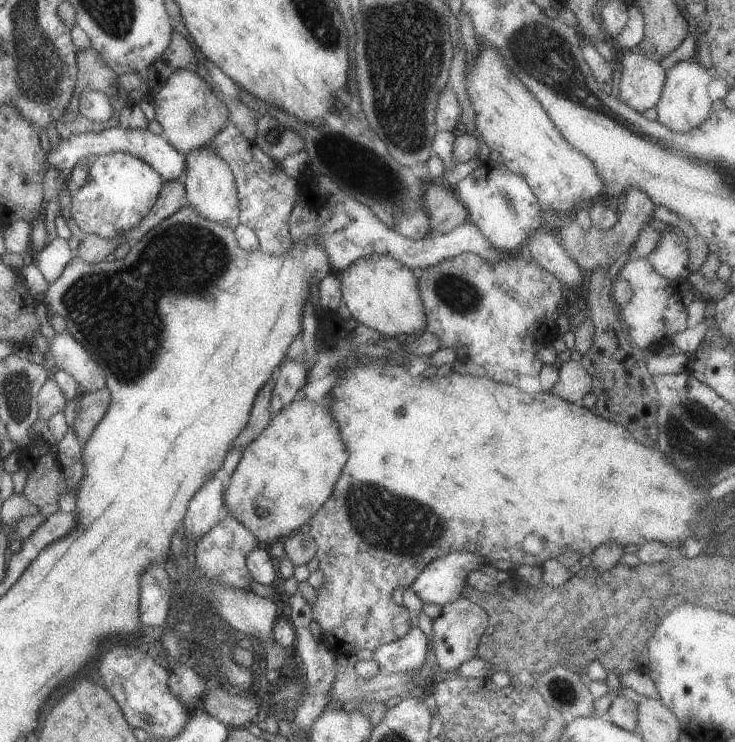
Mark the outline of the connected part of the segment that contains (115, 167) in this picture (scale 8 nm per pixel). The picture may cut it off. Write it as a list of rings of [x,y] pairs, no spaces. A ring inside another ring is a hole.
[[[121,151],[98,155],[88,166],[88,174],[83,184],[70,194],[71,218],[83,235],[97,234],[113,240],[135,228],[145,214],[151,210],[162,178],[157,171],[140,158]]]

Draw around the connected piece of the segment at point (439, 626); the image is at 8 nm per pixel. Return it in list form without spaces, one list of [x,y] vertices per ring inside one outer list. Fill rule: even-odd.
[[[463,596],[451,604],[444,604],[440,614],[431,619],[432,640],[429,648],[432,650],[443,675],[454,673],[460,664],[475,657],[475,650],[486,629],[487,621],[487,613]]]

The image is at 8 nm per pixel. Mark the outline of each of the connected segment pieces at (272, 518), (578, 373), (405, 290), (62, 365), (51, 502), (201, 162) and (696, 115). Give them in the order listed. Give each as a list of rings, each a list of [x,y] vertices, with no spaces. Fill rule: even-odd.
[[[327,393],[315,402],[297,398],[290,402],[287,410],[280,410],[271,417],[270,423],[244,446],[235,470],[230,474],[229,485],[223,492],[223,509],[241,522],[257,542],[270,544],[283,541],[300,526],[309,523],[313,514],[329,498],[335,478],[339,478],[347,460],[347,449],[341,440],[339,427],[335,426],[335,420],[329,414],[329,400]],[[251,499],[255,500],[255,504],[265,502],[261,506],[269,506],[269,512],[259,512],[259,516],[254,517]]]
[[[579,361],[563,362],[559,367],[559,378],[551,393],[564,401],[579,402],[585,394],[591,393],[591,376],[585,372]]]
[[[379,254],[356,258],[336,277],[339,279],[341,300],[350,316],[360,325],[367,326],[385,337],[419,334],[425,328],[425,312],[419,298],[417,279],[412,269],[394,258]]]
[[[55,333],[47,349],[53,356],[54,370],[67,372],[83,392],[95,392],[105,387],[103,371],[69,333]]]
[[[31,436],[33,446],[29,448],[19,449],[19,462],[23,462],[23,468],[29,472],[25,476],[25,488],[23,488],[23,496],[29,504],[33,504],[37,508],[37,512],[33,516],[23,516],[19,518],[14,527],[17,530],[17,534],[21,538],[29,538],[33,530],[35,530],[44,520],[47,520],[47,516],[56,513],[57,510],[57,496],[65,490],[65,477],[62,473],[61,465],[59,464],[56,452],[53,446],[47,444],[45,440],[41,440],[39,436]]]
[[[209,144],[195,148],[185,157],[185,182],[183,183],[185,197],[189,206],[203,218],[217,222],[225,228],[234,229],[239,222],[239,199],[233,178],[233,173],[229,166],[215,154],[211,152]]]
[[[692,58],[677,61],[664,72],[665,82],[659,100],[654,106],[656,120],[676,133],[684,133],[697,128],[707,120],[712,111],[712,101],[707,93],[707,86],[709,86],[714,74],[705,70]]]

